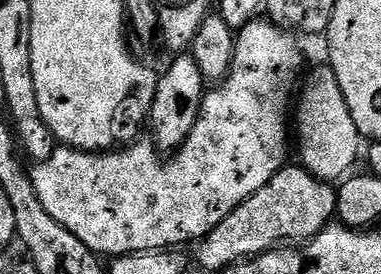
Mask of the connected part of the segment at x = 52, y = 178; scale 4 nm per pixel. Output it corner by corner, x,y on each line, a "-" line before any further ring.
256,17
252,23
246,23
238,32
235,41
235,56
233,57
231,72
218,85
212,86
215,87
212,91
210,88
204,94
197,125
193,125
187,140
170,157
164,158
157,150
154,142
151,141
146,141
147,143
135,141
122,149
112,149
102,153
98,151
78,151
76,147
56,146
53,157
49,157
49,161
36,163
30,168
33,189
37,189
37,198
41,201
41,205
45,205
45,213
49,213
49,217
53,217
53,221
57,221
57,225
69,229
69,233
73,233
73,237
77,237
77,241
84,243
89,250
100,257
118,257
120,255
137,255
145,251
179,249
182,248
182,243
192,242
191,244
194,244
196,241
204,239
209,232
217,229
217,225
221,225
221,221
225,221
225,217
229,217
229,213
233,213
233,209
237,209
237,205
241,205
246,199
253,197
253,193
257,193
257,189
265,189
265,185
269,185
269,181
273,181
277,172
288,166
287,110
289,112
292,110
293,96
296,94
297,84
301,79
299,70
303,67
303,51
299,48
299,43
295,39
298,38
292,32
263,17

